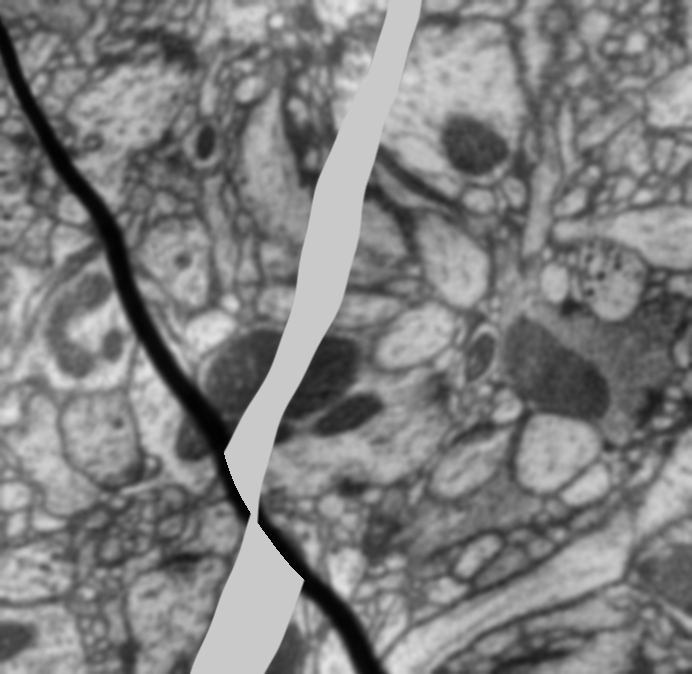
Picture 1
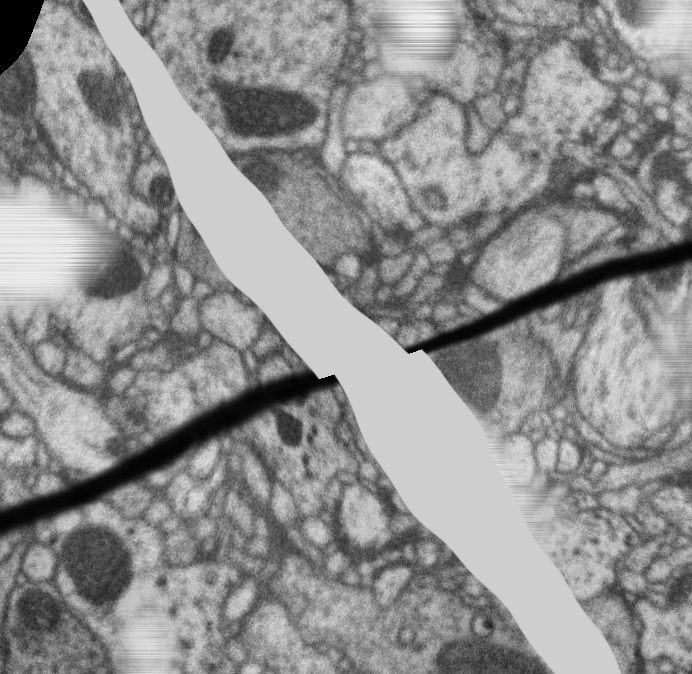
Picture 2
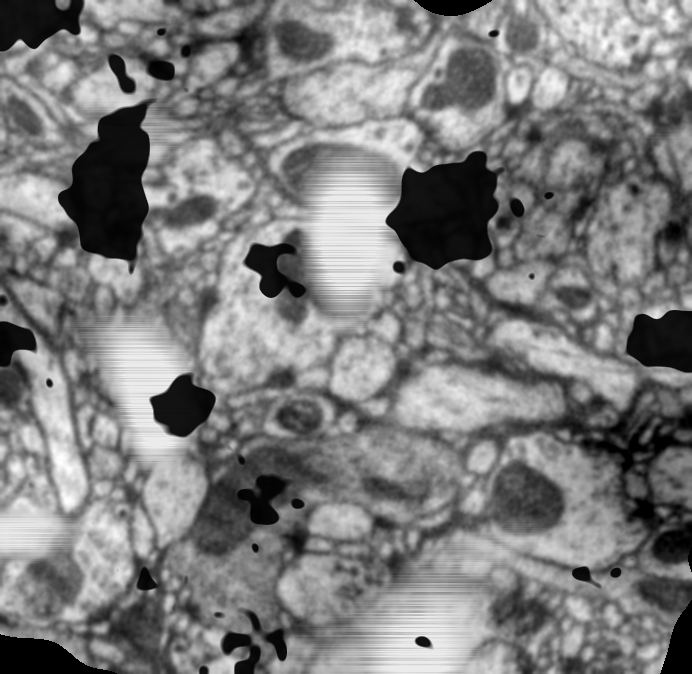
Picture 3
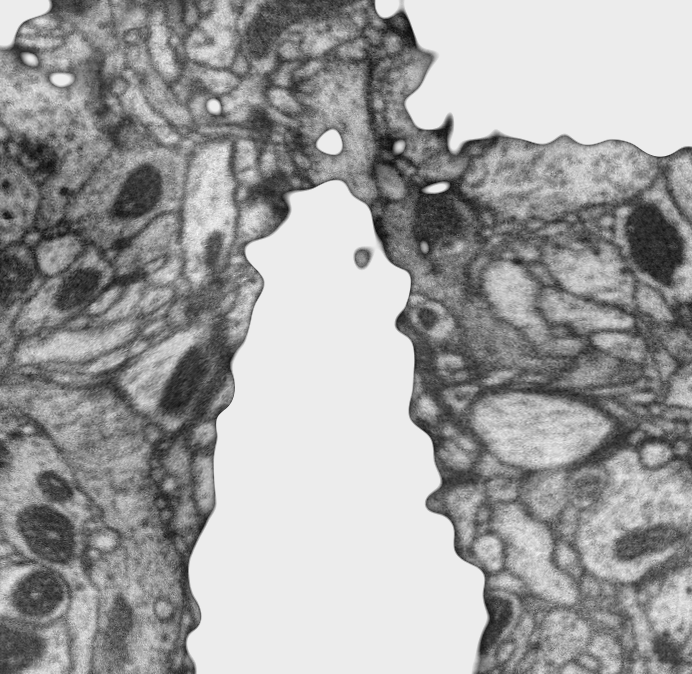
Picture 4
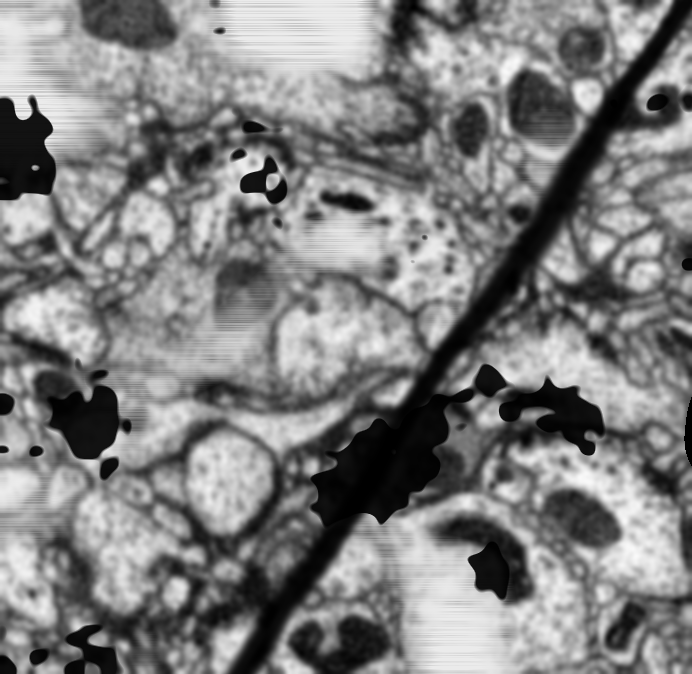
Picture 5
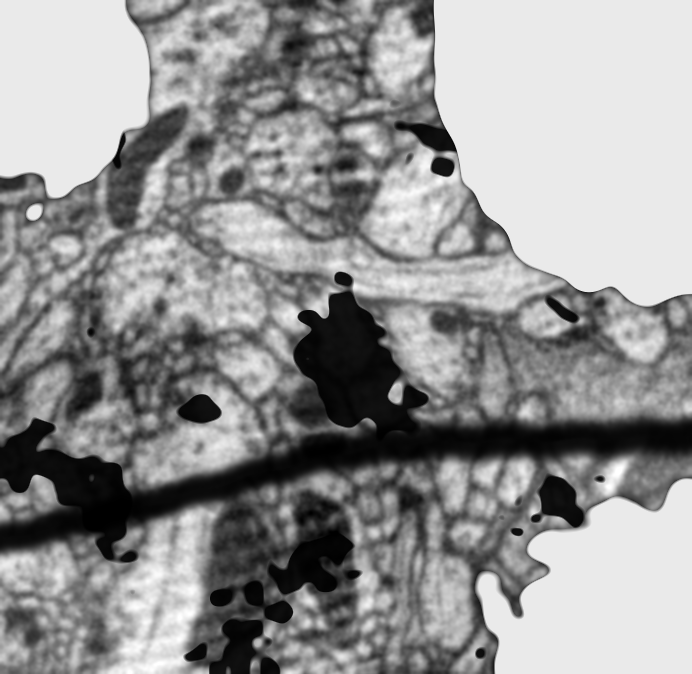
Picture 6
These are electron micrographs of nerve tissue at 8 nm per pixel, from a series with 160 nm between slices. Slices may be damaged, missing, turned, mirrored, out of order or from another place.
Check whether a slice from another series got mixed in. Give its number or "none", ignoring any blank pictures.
none

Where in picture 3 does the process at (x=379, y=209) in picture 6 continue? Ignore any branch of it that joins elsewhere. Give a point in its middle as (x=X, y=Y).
(x=556, y=498)

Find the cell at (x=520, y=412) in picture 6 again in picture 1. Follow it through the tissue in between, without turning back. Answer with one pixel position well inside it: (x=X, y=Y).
(x=507, y=407)

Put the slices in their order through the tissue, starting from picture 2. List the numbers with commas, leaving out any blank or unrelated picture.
2, 5, 4, 3, 1, 6

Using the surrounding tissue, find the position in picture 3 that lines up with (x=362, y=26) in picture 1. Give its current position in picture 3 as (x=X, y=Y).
(x=620, y=484)

